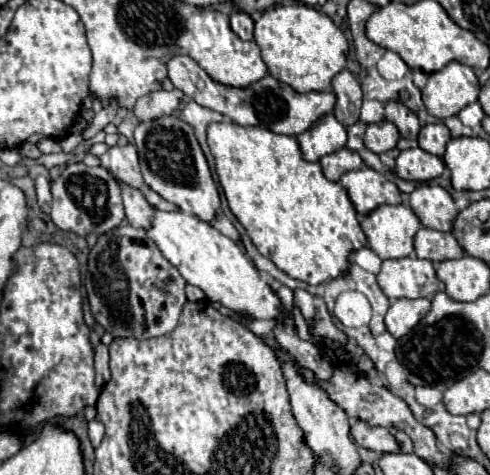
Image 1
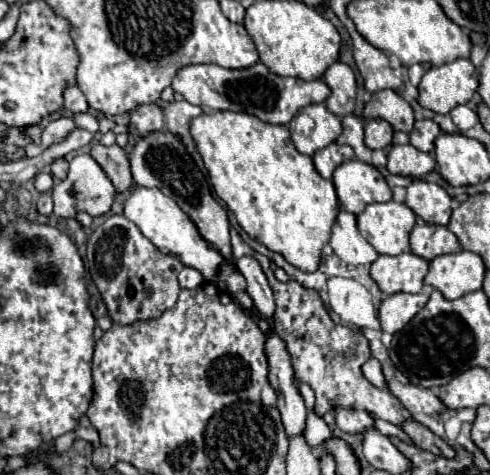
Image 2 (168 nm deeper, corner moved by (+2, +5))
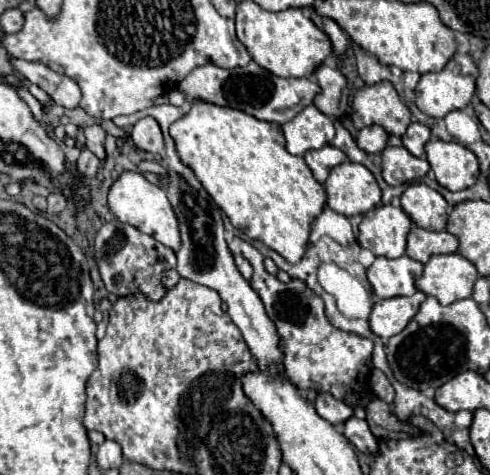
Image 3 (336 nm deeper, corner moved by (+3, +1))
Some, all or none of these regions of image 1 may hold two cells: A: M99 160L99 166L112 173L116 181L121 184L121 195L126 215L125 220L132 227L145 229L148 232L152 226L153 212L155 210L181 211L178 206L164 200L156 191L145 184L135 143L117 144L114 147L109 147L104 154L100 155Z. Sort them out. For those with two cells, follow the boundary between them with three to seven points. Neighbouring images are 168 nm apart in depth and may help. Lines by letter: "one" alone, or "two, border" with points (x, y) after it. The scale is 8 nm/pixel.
A: two, border (121, 184), (136, 188), (154, 210)

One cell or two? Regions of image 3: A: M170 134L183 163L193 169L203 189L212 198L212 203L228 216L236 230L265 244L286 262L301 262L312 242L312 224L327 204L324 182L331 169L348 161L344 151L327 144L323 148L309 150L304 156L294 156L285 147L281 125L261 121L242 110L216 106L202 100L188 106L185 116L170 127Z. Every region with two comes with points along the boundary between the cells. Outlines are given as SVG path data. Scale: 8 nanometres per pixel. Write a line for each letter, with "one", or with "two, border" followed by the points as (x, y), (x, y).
A: two, border (304, 156), (304, 161), (310, 172), (323, 185)

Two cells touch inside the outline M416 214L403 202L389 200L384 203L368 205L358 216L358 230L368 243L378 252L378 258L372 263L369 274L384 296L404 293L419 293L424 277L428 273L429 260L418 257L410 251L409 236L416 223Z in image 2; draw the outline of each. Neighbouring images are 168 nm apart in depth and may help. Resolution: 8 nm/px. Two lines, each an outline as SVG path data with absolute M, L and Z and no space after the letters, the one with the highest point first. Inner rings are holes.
M389 200L368 205L358 216L358 230L378 255L398 256L410 251L409 236L417 222L405 203Z
M409 251L398 256L379 255L371 265L370 276L383 295L387 296L397 292L421 292L429 260Z

